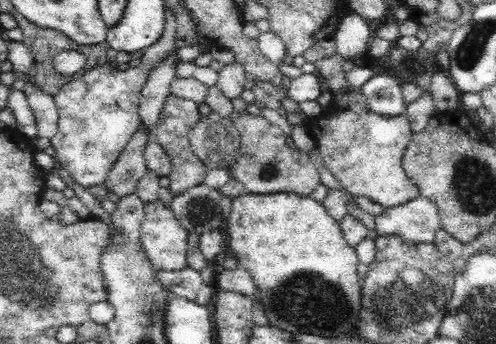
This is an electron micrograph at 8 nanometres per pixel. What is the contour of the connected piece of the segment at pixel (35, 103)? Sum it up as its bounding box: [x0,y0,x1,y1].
[23,85,58,139]

